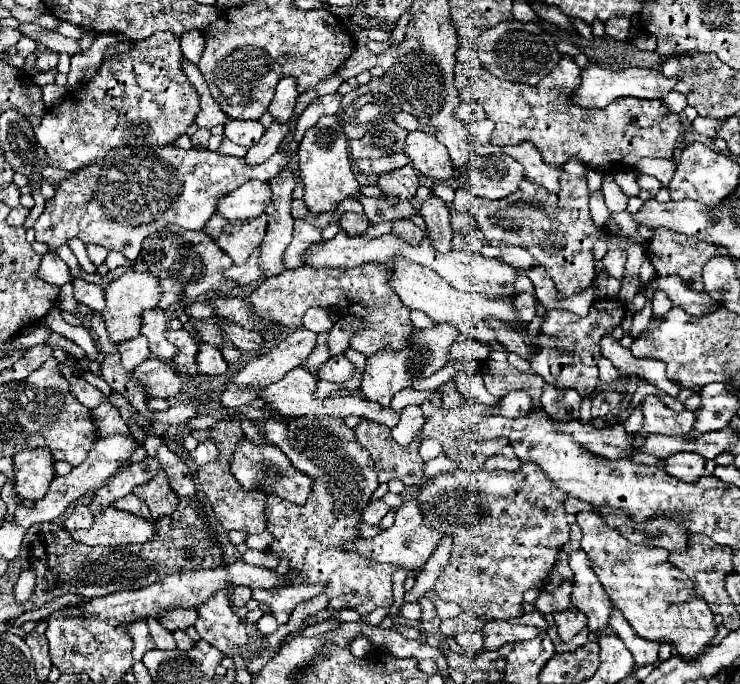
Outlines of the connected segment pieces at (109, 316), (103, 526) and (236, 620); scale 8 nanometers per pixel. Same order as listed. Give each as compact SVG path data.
M128 270L120 278L116 278L106 288L106 312L102 312L110 340L114 344L118 344L122 340L130 340L130 338L138 336L140 326L142 326L142 312L156 310L160 300L162 300L162 286L160 286L160 278L156 278L154 274Z
M106 508L94 516L90 530L70 530L70 536L76 544L88 546L112 546L128 542L146 542L154 534L154 524L132 516L122 510Z
M228 590L210 596L210 600L198 606L196 632L216 648L228 648L230 644L246 644L248 628L244 620L234 612Z

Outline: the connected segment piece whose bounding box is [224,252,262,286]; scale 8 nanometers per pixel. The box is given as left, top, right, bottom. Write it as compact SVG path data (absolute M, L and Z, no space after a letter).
M254 252L254 256L250 256L250 260L242 266L230 266L224 272L224 278L236 282L238 286L248 286L252 282L256 282L262 276L262 272L258 272L258 252Z

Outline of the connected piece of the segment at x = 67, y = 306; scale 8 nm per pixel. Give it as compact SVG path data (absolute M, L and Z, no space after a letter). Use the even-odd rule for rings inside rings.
M64 284L60 286L60 294L58 294L58 300L56 300L56 306L60 310L68 310L70 314L76 314L76 298L72 294L72 284Z

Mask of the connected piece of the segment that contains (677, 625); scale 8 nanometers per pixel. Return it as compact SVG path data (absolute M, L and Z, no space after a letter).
M578 512L576 522L582 530L580 548L588 554L592 568L610 596L612 604L624 614L634 632L646 640L662 640L676 646L686 660L698 658L716 634L714 614L694 592L696 584L682 570L670 564L670 552L664 548L630 544L616 528L610 528L598 512Z

